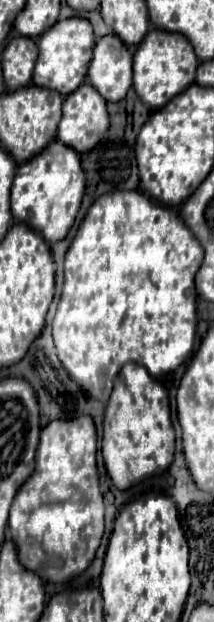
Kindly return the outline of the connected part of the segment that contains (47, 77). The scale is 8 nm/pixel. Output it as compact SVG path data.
M68 17L56 21L48 31L44 31L38 37L38 59L36 59L32 83L40 87L56 89L62 95L72 93L86 79L88 63L92 59L92 47L94 47L94 35L88 19Z

